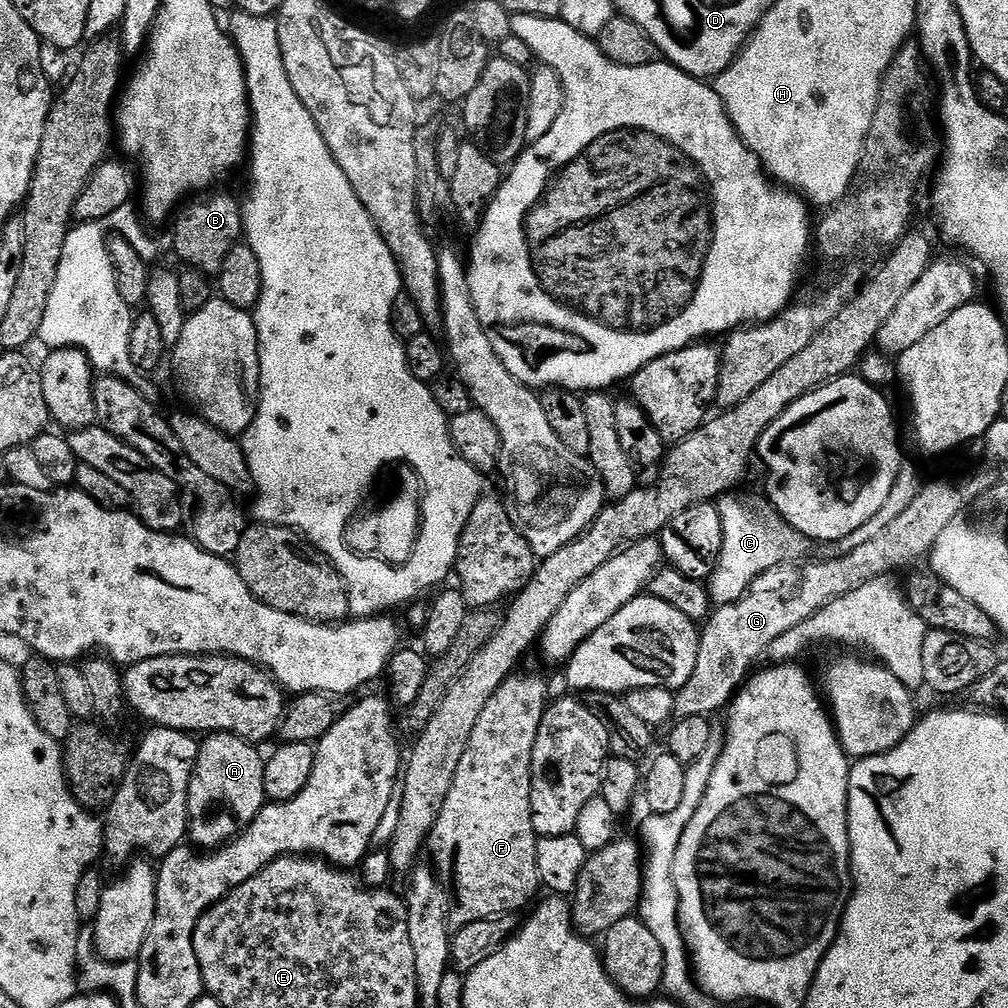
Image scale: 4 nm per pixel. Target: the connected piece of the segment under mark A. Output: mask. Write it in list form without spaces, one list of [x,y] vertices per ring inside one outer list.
[[[213,732],[203,737],[200,753],[192,771],[192,781],[188,783],[188,831],[187,839],[197,849],[215,850],[227,844],[233,836],[240,835],[254,822],[254,818],[264,809],[264,760],[255,752],[247,740],[231,736],[229,732]]]

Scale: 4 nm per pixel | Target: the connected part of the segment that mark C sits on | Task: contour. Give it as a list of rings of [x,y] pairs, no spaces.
[[[732,500],[728,505],[720,508],[720,517],[724,523],[724,541],[722,542],[722,554],[718,566],[712,572],[707,581],[708,595],[712,597],[713,605],[719,606],[740,600],[755,584],[766,570],[770,570],[775,564],[783,564],[785,560],[800,558],[804,551],[810,547],[809,541],[799,532],[793,532],[792,527],[776,515],[775,511],[759,512],[756,508],[747,508],[744,504]]]

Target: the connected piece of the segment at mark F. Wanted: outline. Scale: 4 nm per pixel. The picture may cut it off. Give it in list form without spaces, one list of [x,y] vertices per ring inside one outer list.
[[[520,670],[506,678],[506,682],[493,694],[490,702],[486,702],[482,714],[478,714],[478,722],[458,762],[454,782],[446,794],[440,817],[432,827],[430,837],[431,863],[439,879],[444,882],[452,880],[451,904],[448,908],[449,929],[455,930],[470,922],[519,913],[519,908],[527,909],[528,899],[536,891],[541,891],[536,861],[538,837],[532,828],[530,786],[534,738],[538,736],[538,726],[544,717],[546,701],[549,699],[547,696],[548,684],[542,677],[531,676]]]

